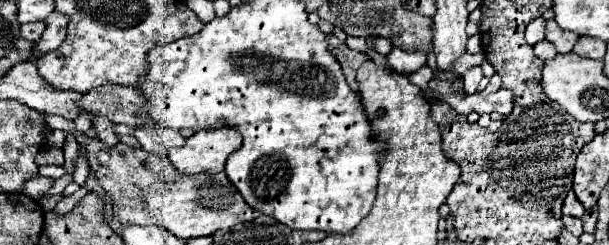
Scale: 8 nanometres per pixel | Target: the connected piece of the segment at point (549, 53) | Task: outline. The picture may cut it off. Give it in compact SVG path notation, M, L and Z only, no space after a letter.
M542 40L542 42L538 42L538 44L534 46L534 54L536 54L538 58L542 58L542 60L550 60L550 58L554 58L554 54L558 54L558 52L556 52L556 48L554 48L548 40Z

